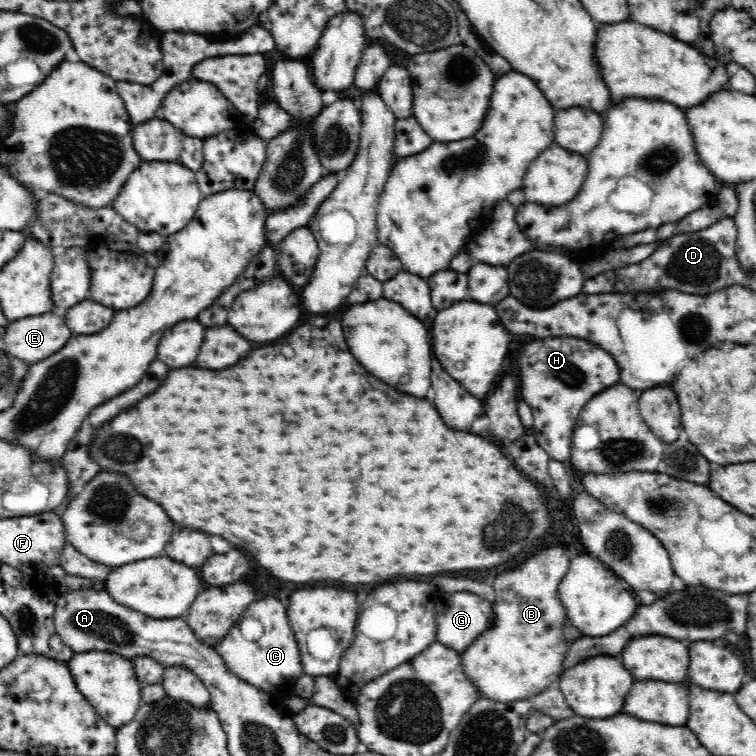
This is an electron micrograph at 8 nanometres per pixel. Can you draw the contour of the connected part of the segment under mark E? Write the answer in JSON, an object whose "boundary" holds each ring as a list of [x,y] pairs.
{"boundary":[[[42,314],[34,318],[22,318],[6,328],[6,344],[10,354],[28,363],[37,363],[58,352],[72,332],[64,324],[64,318],[56,314]]]}

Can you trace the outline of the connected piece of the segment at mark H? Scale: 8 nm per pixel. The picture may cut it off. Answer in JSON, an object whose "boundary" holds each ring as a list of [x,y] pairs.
{"boundary":[[[573,338],[526,339],[518,348],[514,342],[511,362],[519,377],[520,398],[532,409],[531,435],[551,459],[566,462],[570,458],[572,433],[578,427],[584,405],[600,390],[619,382],[620,369],[616,360],[597,344]]]}

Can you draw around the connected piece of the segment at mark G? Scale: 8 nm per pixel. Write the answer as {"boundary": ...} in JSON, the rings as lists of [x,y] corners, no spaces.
{"boundary":[[[456,592],[452,598],[447,598],[446,606],[444,606],[444,596],[442,596],[440,606],[442,608],[438,610],[440,614],[437,614],[436,641],[459,653],[466,650],[482,632],[486,632],[492,625],[490,618],[494,616],[494,612],[491,602],[474,593]]]}

